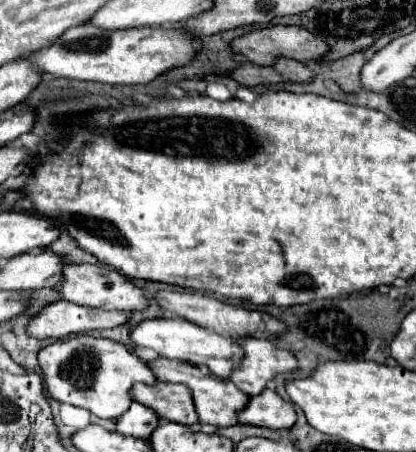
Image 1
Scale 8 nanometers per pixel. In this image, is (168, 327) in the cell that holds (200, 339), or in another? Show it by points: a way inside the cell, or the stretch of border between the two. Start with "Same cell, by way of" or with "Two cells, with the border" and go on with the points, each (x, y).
Same cell, by way of (185, 335)

